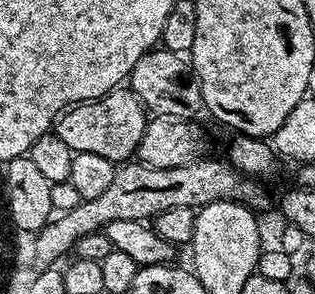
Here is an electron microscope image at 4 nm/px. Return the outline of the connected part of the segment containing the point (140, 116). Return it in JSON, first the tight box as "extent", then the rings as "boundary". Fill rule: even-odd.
{"extent":[56,87,148,163],"boundary":[[[119,87],[95,101],[72,105],[56,122],[56,132],[75,153],[104,155],[115,163],[126,163],[138,152],[140,137],[148,120],[147,110],[129,88]]]}

